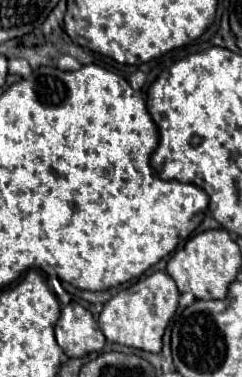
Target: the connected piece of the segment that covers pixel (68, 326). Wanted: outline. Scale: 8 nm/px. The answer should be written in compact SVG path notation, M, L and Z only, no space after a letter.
M70 302L56 322L56 342L66 356L84 358L102 350L106 338L94 316L78 302Z

